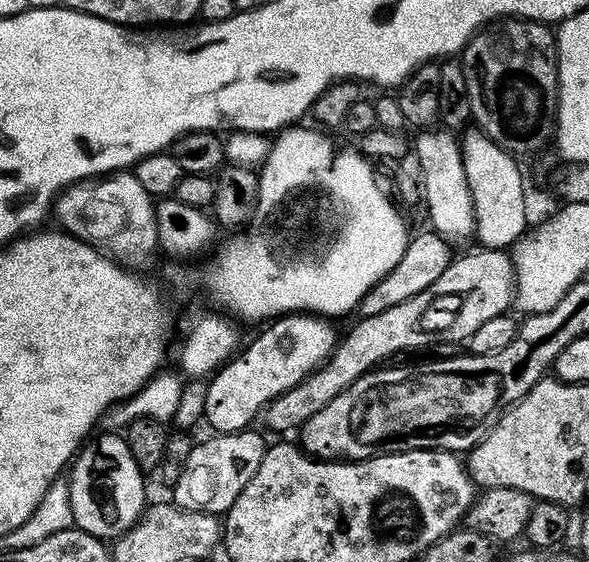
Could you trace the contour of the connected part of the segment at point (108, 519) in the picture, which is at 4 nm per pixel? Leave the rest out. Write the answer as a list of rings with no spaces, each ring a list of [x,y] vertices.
[[[105,433],[96,437],[78,452],[67,473],[73,523],[92,537],[116,539],[137,524],[145,512],[145,481],[124,436]]]

